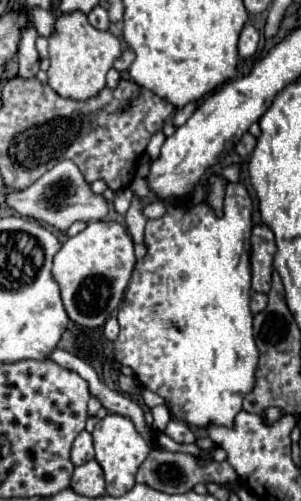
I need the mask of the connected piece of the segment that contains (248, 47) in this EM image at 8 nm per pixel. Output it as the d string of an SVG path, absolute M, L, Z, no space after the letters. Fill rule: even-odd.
M245 25L239 37L239 59L245 61L249 57L253 57L259 49L259 31L253 25Z

